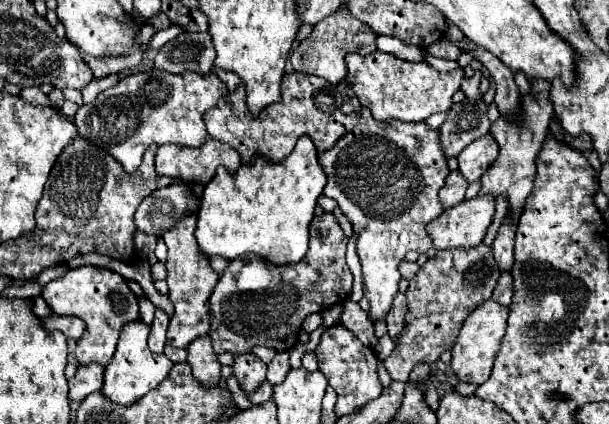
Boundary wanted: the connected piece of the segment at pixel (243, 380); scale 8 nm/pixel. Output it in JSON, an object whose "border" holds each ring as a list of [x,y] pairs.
{"border":[[[252,353],[238,355],[234,359],[232,369],[234,369],[234,375],[238,377],[238,383],[244,393],[252,393],[252,389],[260,387],[260,383],[266,379],[266,363],[260,361]]]}

